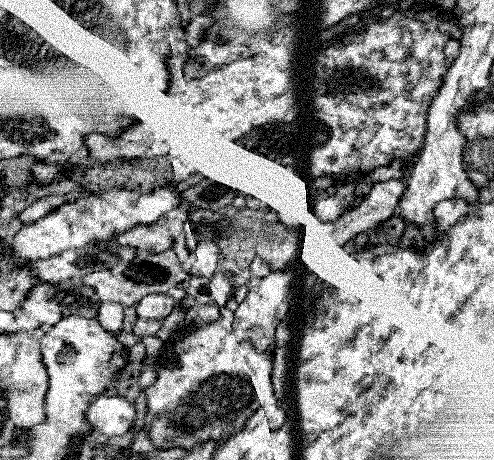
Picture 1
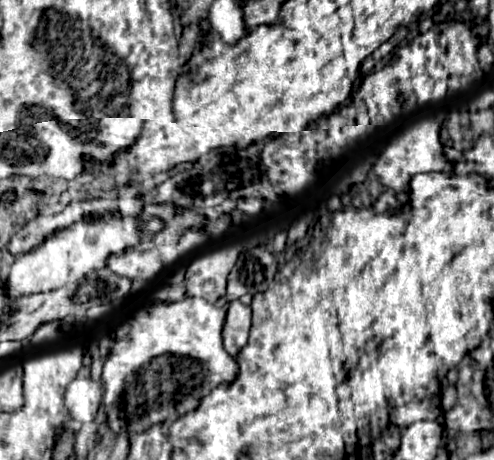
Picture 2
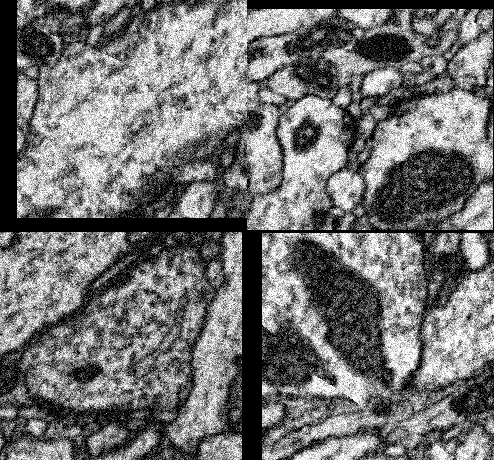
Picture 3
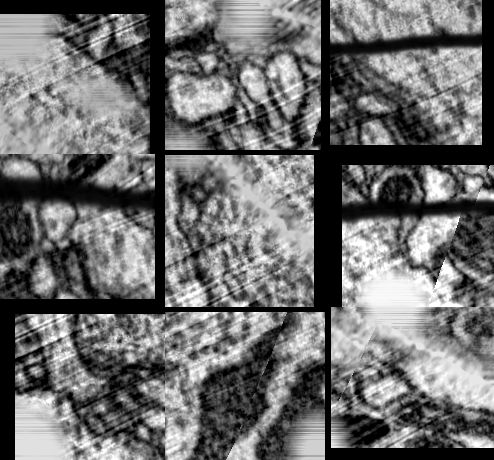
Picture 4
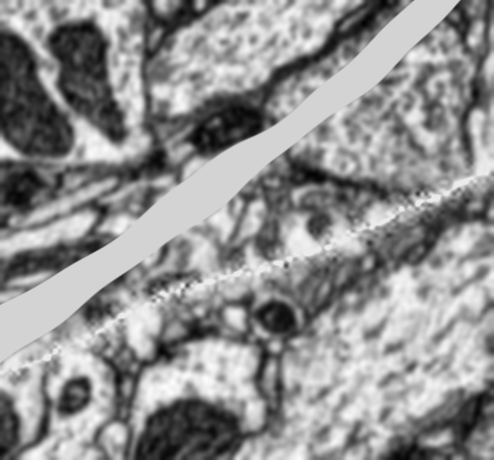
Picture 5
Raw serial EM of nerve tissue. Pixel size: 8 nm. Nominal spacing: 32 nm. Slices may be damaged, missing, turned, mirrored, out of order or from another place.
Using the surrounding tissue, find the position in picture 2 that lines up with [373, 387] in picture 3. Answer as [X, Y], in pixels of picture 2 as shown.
[91, 158]

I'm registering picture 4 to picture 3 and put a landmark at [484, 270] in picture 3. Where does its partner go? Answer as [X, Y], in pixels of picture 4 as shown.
[88, 57]

